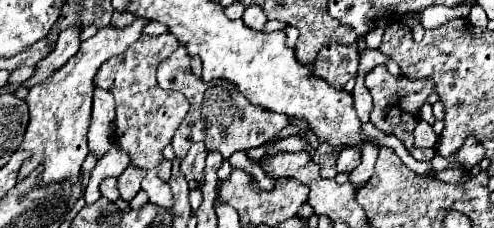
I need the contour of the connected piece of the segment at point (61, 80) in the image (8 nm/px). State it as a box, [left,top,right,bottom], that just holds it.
[17,17,149,185]

